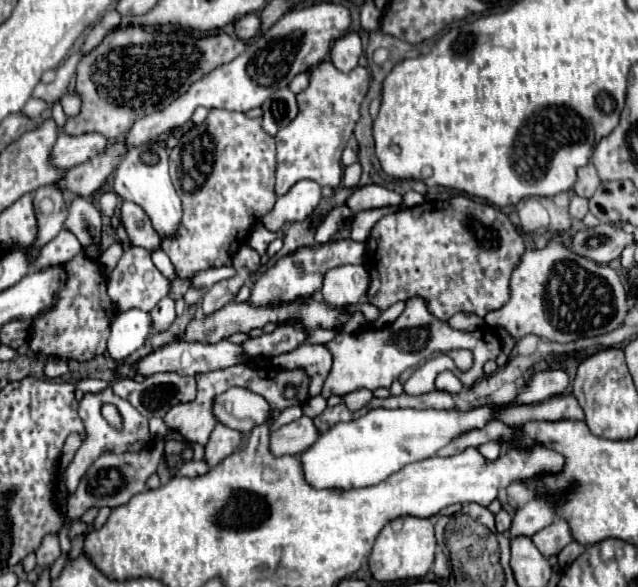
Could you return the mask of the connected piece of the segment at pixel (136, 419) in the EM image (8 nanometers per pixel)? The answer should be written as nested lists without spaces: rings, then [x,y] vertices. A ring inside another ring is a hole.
[[[107,388],[105,392],[101,394],[85,394],[85,398],[81,400],[79,404],[79,410],[89,410],[89,428],[87,428],[87,434],[85,434],[85,440],[83,444],[79,446],[79,450],[75,452],[71,464],[65,468],[63,472],[63,480],[65,480],[65,486],[67,486],[67,492],[75,492],[75,488],[79,486],[79,480],[85,476],[87,468],[103,454],[103,452],[133,452],[135,450],[135,444],[137,444],[137,450],[143,450],[151,444],[151,434],[147,430],[147,418],[143,414],[139,414],[129,402],[123,402],[121,398],[115,398],[115,394],[111,392],[111,388]],[[103,404],[113,404],[117,410],[119,410],[119,416],[121,416],[121,428],[113,428],[101,414],[101,406]]]

